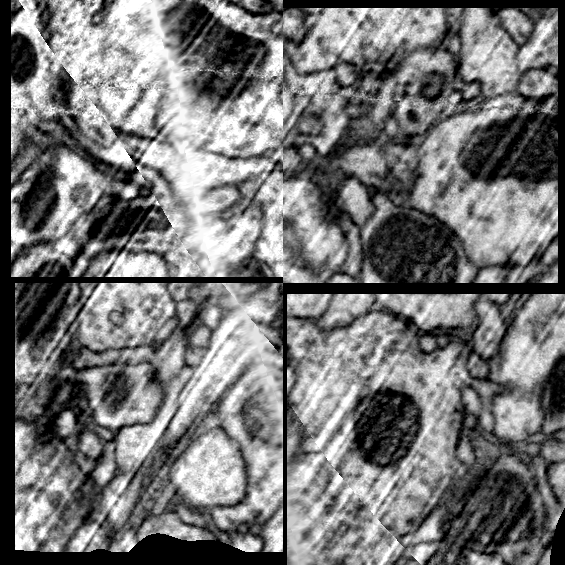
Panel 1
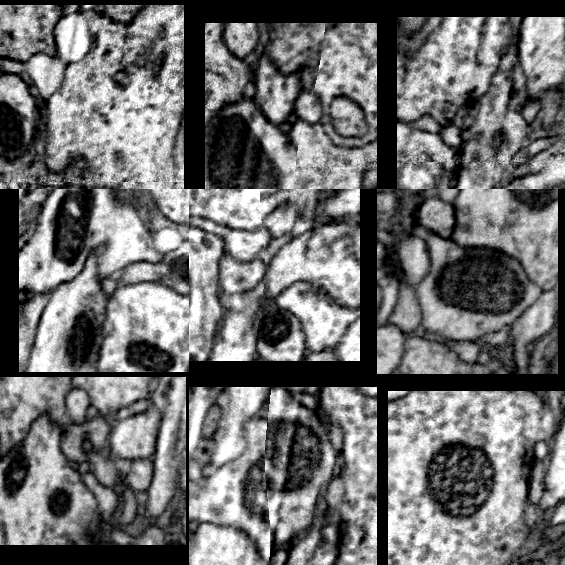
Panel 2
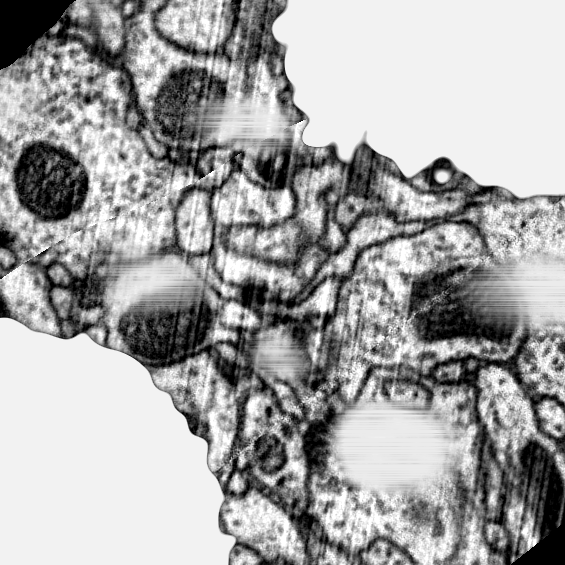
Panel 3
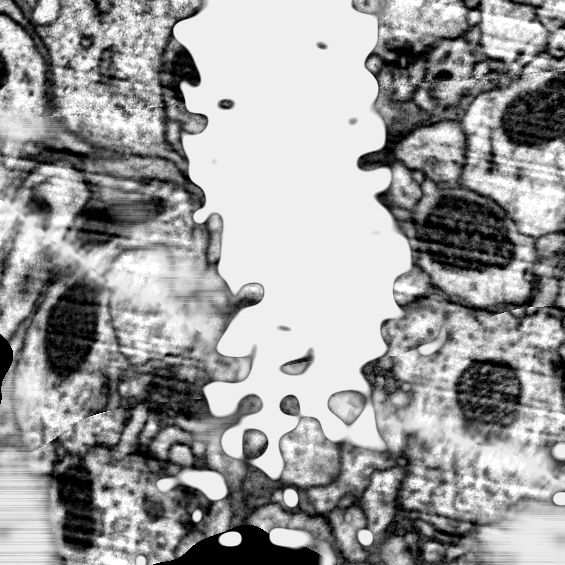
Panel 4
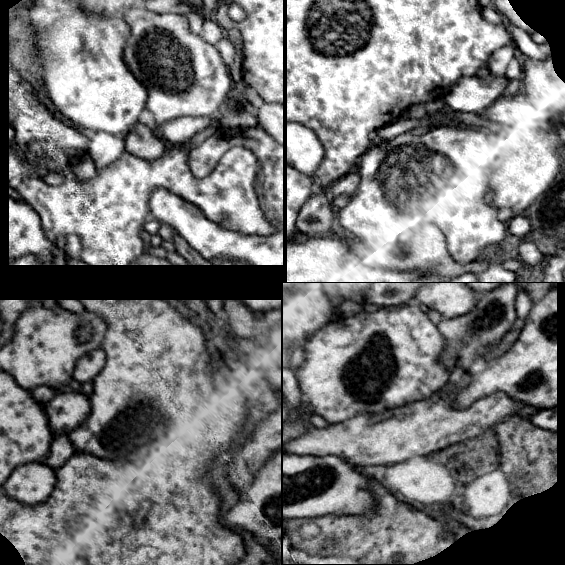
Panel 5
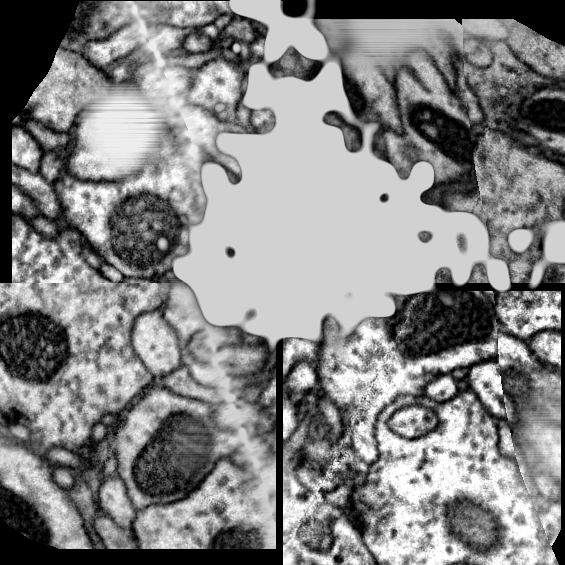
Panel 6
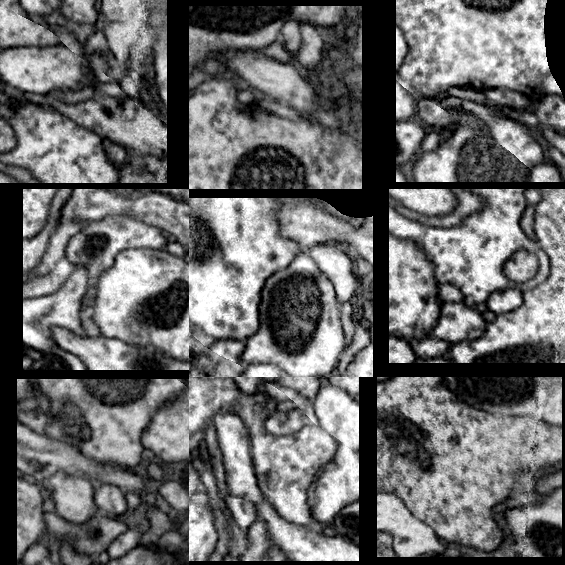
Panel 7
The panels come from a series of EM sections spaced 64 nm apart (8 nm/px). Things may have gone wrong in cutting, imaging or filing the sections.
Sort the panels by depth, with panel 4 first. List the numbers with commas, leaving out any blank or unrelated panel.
4, 1, 3, 6, 2, 7, 5

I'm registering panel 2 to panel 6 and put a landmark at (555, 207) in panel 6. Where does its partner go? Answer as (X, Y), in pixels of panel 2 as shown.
(86, 86)

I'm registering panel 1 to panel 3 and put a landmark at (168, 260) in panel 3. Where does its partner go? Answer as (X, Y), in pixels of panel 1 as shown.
(387, 298)

